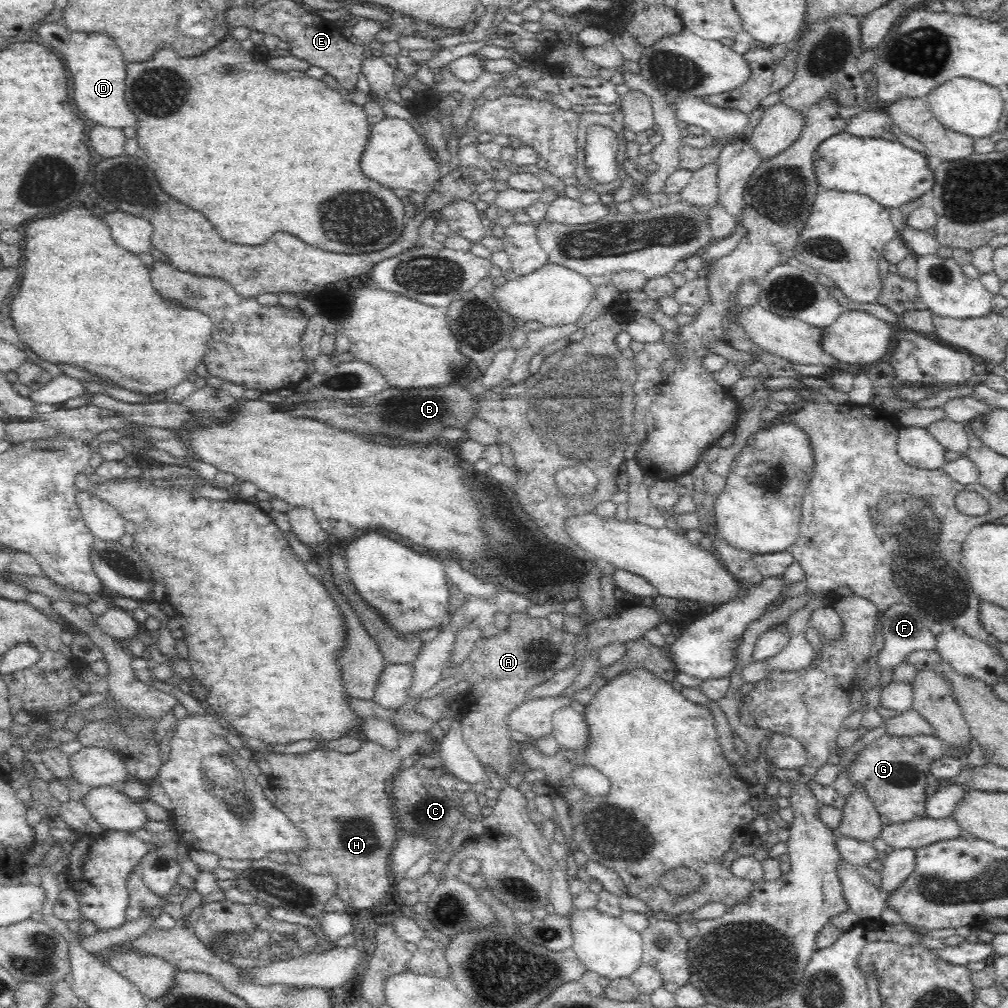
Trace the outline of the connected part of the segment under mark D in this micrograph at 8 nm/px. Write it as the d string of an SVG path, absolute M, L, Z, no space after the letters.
M54 22L38 23L38 40L50 48L54 48L62 58L66 58L66 66L74 78L74 104L86 118L98 124L112 128L136 127L136 117L130 112L124 101L124 88L127 63L124 62L120 49L112 38L104 34L90 32L72 32L65 26Z

